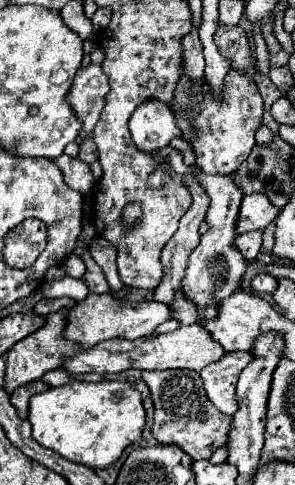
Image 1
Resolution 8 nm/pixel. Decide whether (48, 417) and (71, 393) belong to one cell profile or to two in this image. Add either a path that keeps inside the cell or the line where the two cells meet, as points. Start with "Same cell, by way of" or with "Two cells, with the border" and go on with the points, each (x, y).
Same cell, by way of (46, 413), (68, 410)

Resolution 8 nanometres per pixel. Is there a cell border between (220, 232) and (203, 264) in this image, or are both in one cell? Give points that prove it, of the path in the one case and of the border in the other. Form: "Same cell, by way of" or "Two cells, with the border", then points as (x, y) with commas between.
Same cell, by way of (208, 246)

